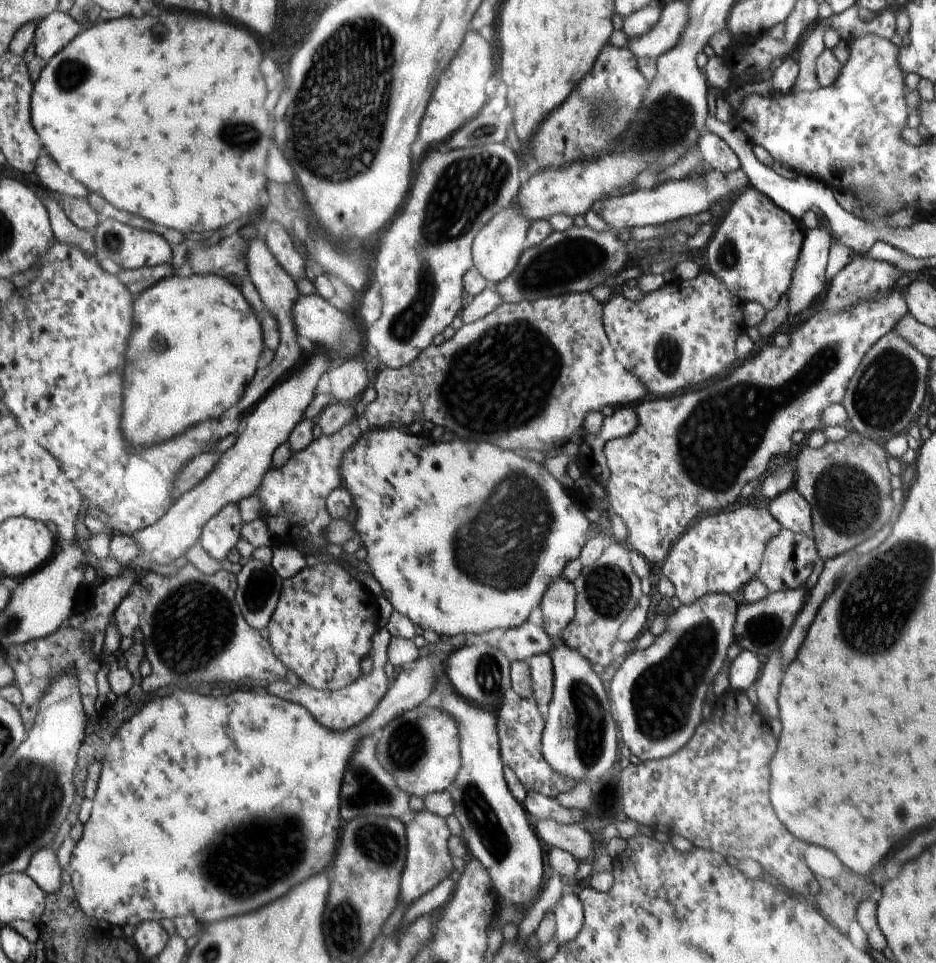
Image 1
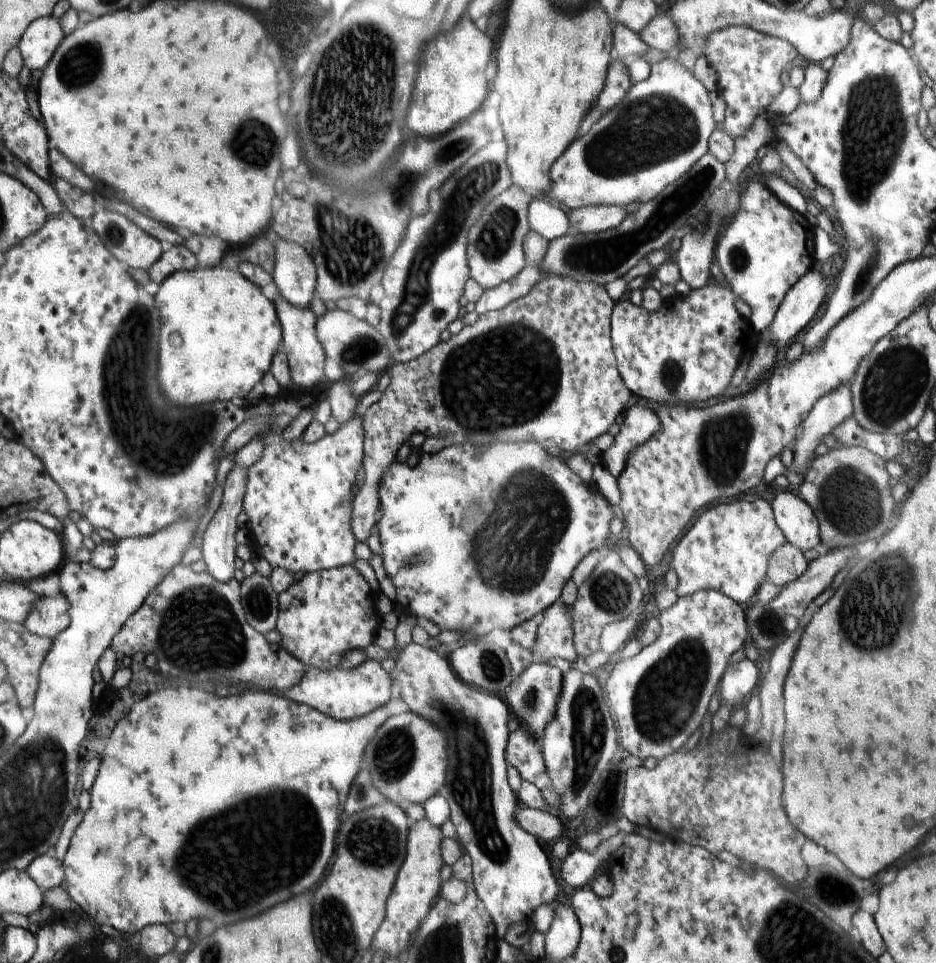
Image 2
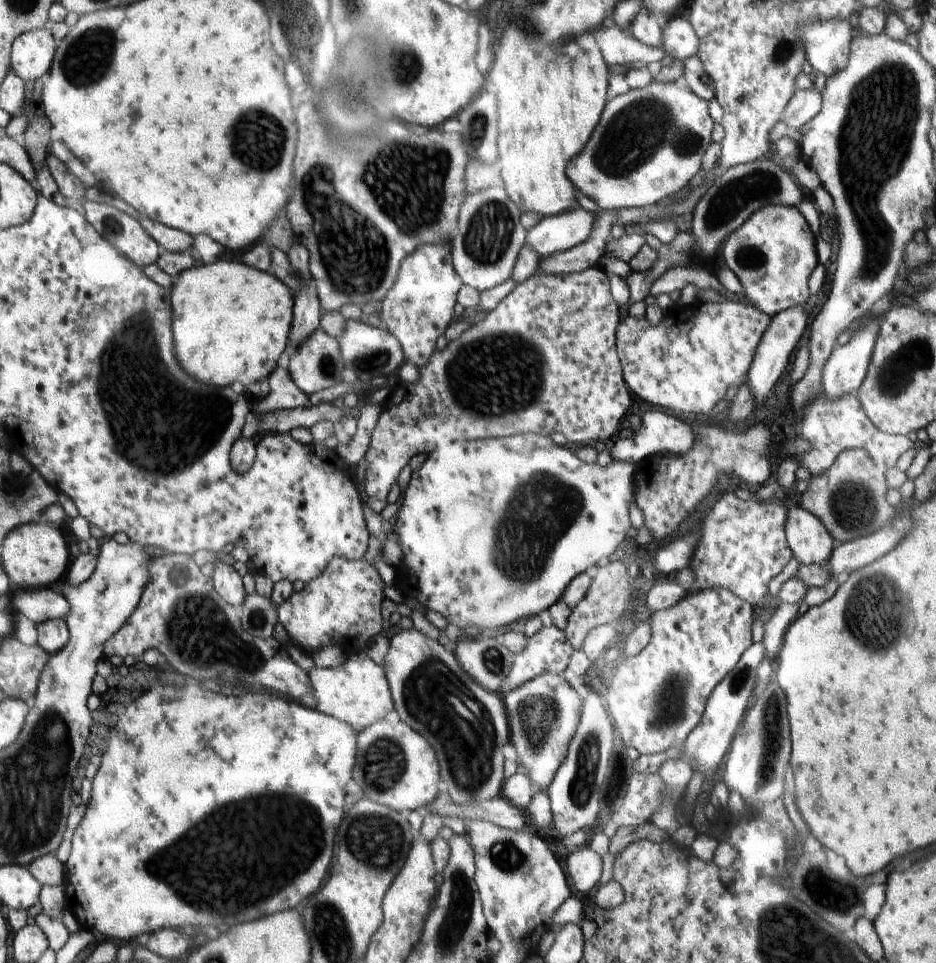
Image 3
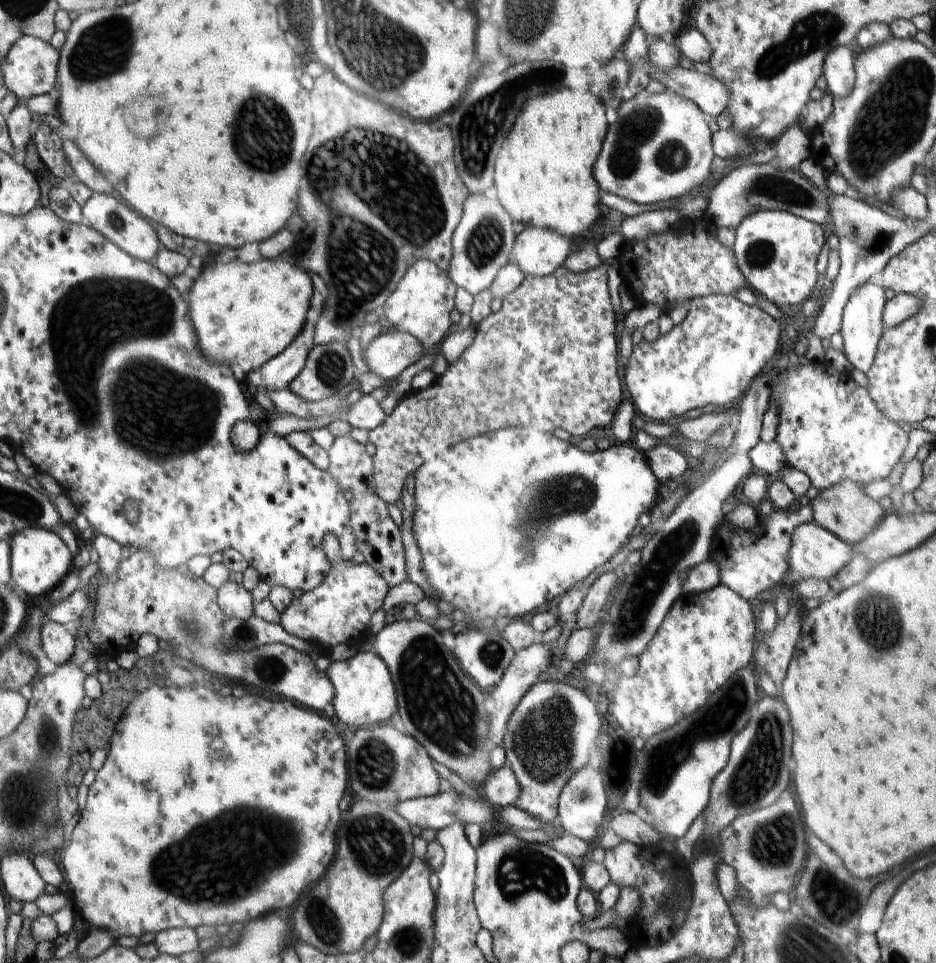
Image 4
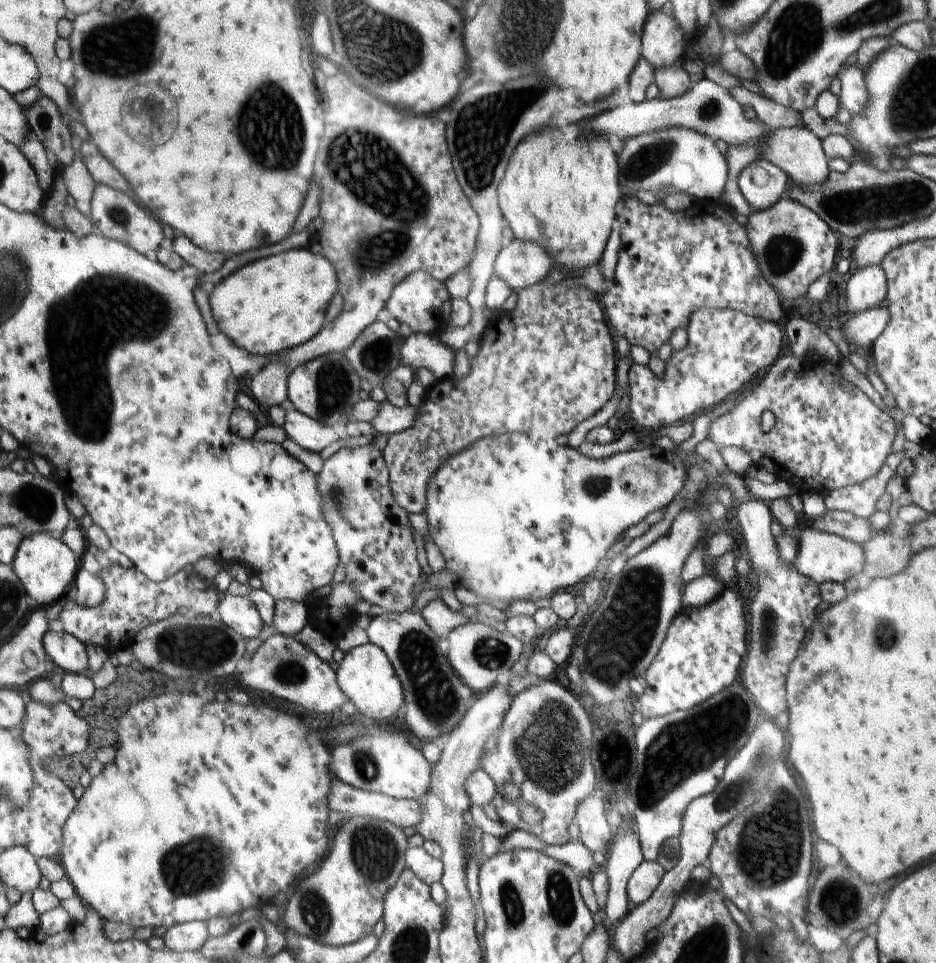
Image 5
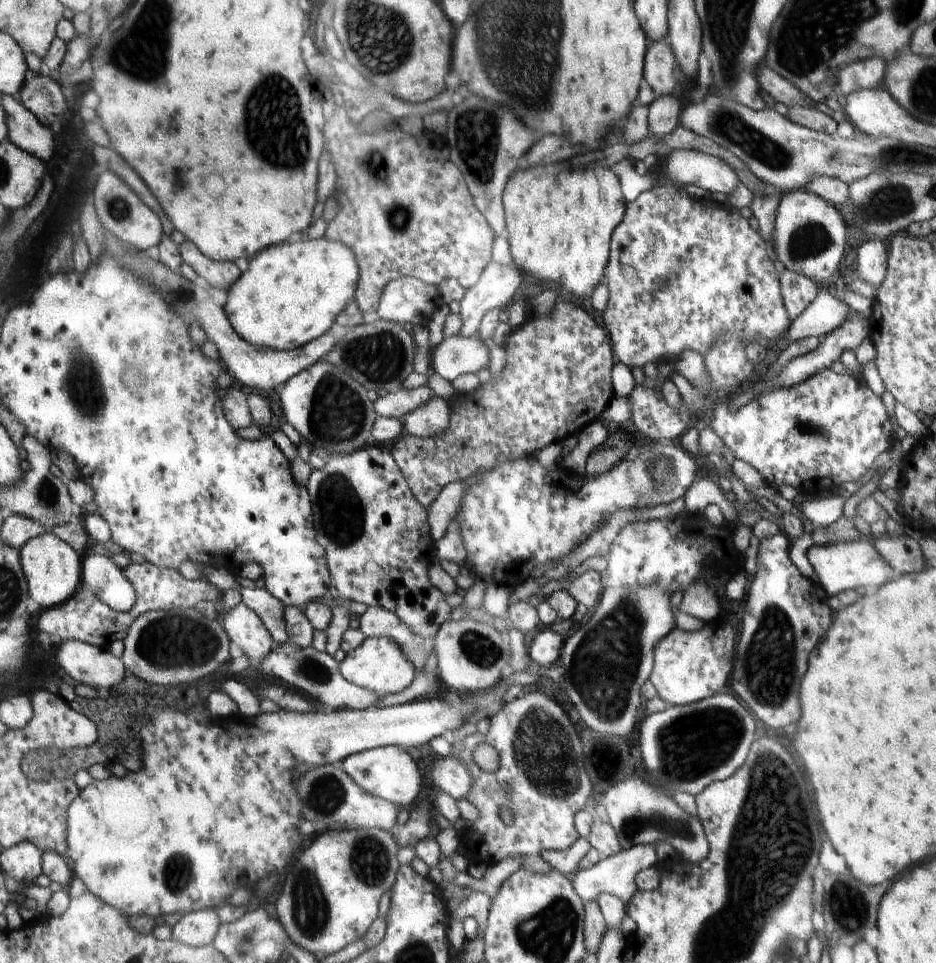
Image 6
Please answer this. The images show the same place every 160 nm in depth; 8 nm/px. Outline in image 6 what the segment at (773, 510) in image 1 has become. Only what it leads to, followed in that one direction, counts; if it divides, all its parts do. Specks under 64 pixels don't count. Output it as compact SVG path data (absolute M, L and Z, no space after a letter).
M858 538L850 542L812 545L808 549L807 558L816 572L816 582L824 587L830 597L845 590L860 588L860 586L868 591L876 591L890 580L889 568L874 548L873 539Z

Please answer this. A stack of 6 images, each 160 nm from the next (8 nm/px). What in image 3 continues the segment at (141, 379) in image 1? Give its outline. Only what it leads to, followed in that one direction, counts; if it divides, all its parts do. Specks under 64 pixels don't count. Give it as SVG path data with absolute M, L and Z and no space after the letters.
M218 259L212 264L196 263L192 268L183 270L179 277L172 282L172 312L173 312L173 336L174 336L174 352L180 360L182 356L182 364L186 364L186 372L190 372L190 376L198 376L202 382L210 382L210 384L218 384L220 387L231 387L234 382L240 382L245 387L252 382L258 382L262 378L268 378L273 374L273 370L277 367L276 362L280 358L280 354L289 346L288 334L290 334L290 325L292 324L292 299L293 292L280 282L274 274L265 273L261 270L250 268L242 262L232 262L228 260Z

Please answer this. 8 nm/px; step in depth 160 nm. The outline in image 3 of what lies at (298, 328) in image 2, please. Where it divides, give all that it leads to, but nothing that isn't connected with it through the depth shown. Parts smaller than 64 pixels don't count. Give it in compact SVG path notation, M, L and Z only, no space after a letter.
M319 326L289 358L289 373L296 386L307 395L313 395L318 390L332 388L340 382L340 372L344 370L342 355L338 338L328 335L321 326Z

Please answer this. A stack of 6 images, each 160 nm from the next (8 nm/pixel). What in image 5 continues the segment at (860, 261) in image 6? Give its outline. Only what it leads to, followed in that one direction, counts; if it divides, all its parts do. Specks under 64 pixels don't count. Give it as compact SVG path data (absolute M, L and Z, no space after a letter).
M880 264L854 272L848 280L846 293L842 299L843 317L876 309L883 305L886 294L886 274Z

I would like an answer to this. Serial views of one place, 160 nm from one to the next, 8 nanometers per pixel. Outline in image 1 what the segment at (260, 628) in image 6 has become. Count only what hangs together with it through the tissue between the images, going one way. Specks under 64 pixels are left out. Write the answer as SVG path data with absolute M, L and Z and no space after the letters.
M227 504L205 524L198 542L211 557L219 561L226 559L241 537L243 523L239 506Z

